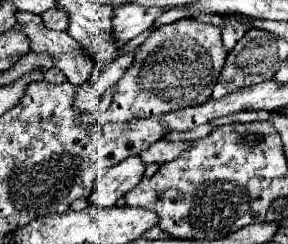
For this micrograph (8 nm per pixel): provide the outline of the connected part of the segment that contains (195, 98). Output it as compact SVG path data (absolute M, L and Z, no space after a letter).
M188 17L154 29L148 39L134 49L134 61L120 81L114 83L112 105L98 115L98 123L154 117L204 103L212 95L224 59L226 51L218 27Z

